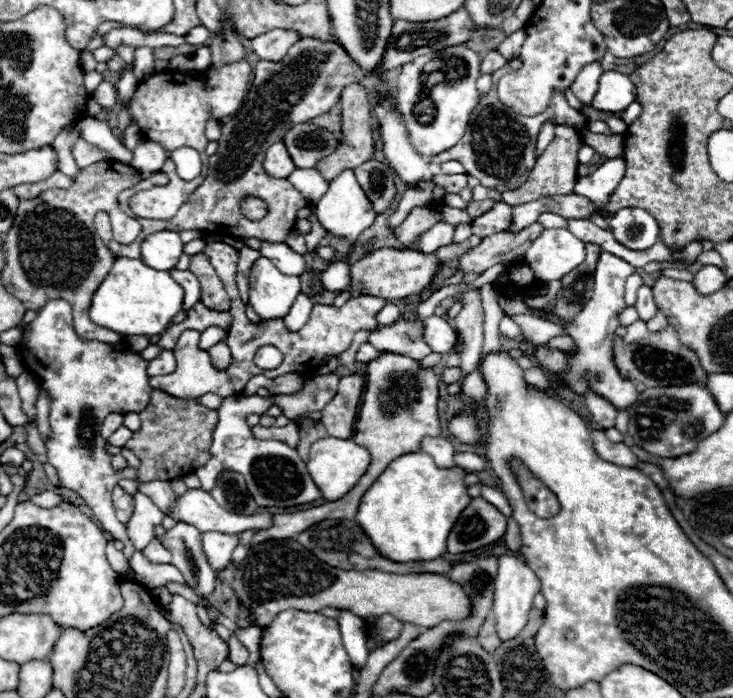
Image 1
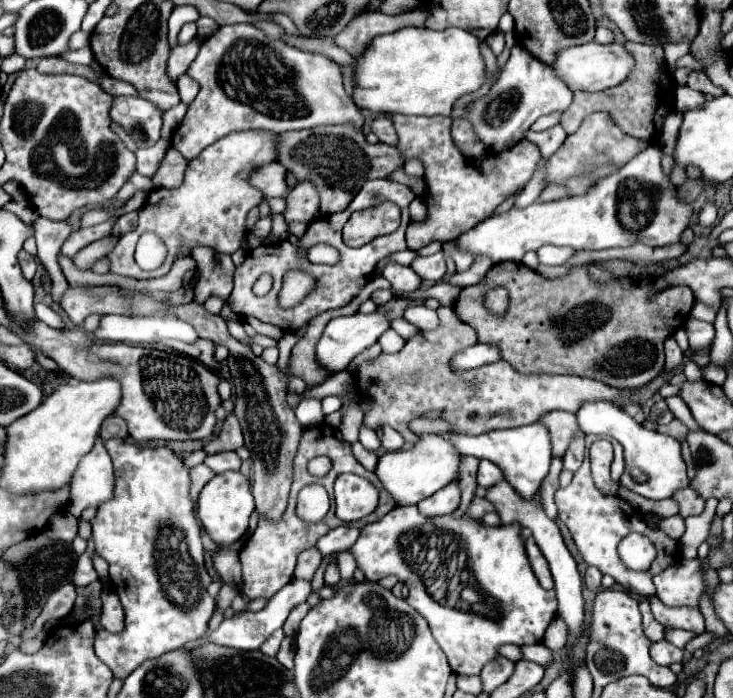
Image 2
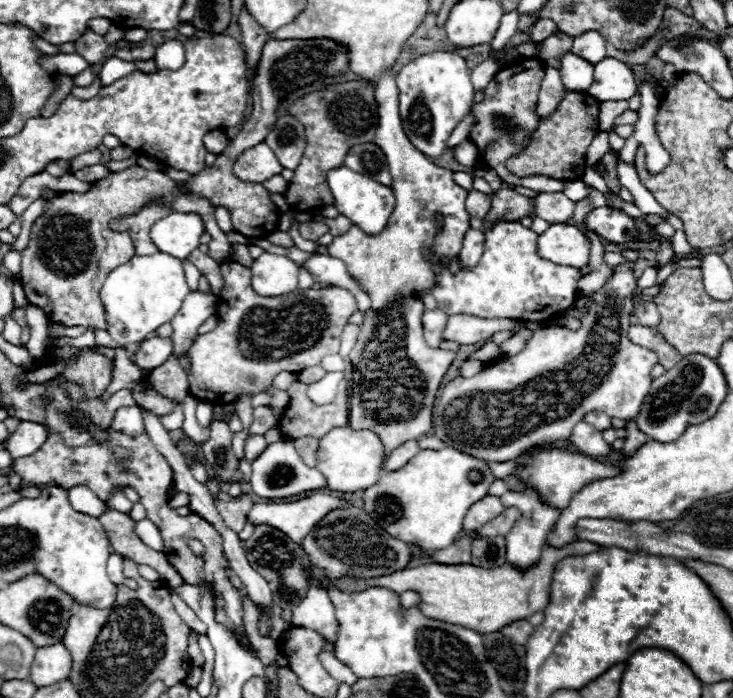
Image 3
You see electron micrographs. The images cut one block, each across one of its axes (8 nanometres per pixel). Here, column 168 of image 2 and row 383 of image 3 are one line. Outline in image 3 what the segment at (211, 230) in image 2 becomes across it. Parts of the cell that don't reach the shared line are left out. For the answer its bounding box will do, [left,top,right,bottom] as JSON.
[178,262,358,406]

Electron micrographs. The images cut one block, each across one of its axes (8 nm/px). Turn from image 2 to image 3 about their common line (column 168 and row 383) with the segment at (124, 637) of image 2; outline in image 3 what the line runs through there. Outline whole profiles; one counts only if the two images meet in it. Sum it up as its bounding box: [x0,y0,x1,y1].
[434,250,658,462]

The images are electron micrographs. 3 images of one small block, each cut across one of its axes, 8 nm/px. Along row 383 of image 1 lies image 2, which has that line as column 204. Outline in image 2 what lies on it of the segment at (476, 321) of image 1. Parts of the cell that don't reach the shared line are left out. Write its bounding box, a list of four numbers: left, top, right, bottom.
[204,452,242,474]

